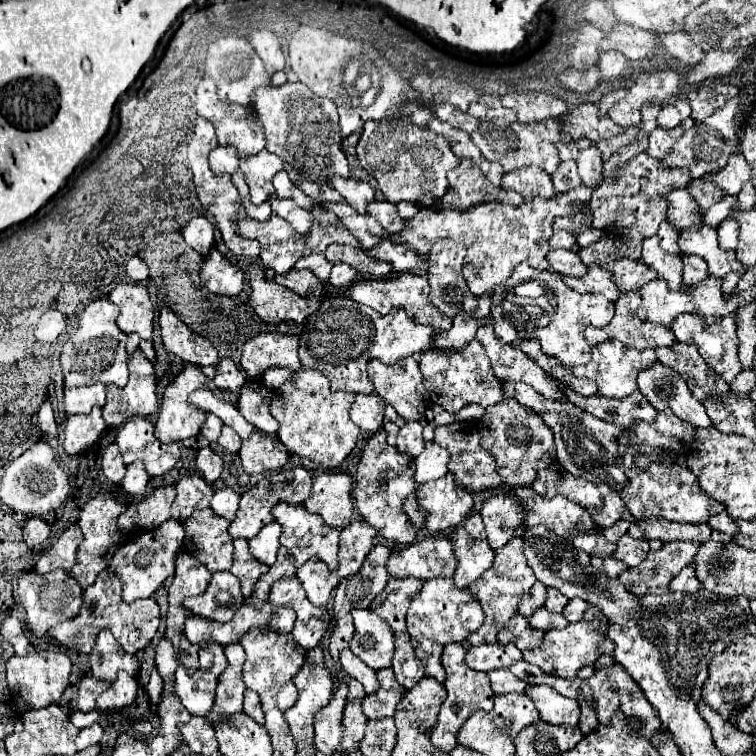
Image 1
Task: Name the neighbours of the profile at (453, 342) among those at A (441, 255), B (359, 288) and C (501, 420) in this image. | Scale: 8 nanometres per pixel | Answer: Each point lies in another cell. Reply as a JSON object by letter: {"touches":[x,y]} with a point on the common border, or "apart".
{"A":{"touches":[462,313]},"B":{"touches":[449,327]},"C":"apart"}

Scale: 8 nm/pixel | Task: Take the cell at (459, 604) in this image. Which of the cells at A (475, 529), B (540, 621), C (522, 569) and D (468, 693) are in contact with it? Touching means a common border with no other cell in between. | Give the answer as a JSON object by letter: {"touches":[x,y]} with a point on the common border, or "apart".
{"A":"apart","B":"apart","C":{"touches":[481,610]},"D":{"touches":[441,655]}}

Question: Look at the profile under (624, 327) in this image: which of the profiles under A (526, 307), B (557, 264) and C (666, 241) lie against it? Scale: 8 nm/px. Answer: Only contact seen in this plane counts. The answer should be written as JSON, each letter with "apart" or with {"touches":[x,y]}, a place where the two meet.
{"A":{"touches":[597,326]},"B":"apart","C":"apart"}

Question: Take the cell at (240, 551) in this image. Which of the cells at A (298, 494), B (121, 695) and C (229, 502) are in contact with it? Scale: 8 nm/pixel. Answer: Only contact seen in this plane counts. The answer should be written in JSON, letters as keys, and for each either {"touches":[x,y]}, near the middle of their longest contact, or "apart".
{"A":{"touches":[241,536]},"B":"apart","C":"apart"}

